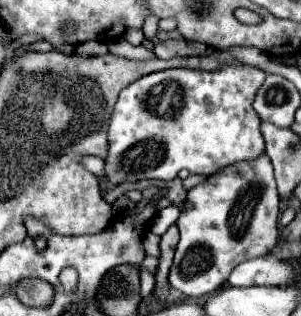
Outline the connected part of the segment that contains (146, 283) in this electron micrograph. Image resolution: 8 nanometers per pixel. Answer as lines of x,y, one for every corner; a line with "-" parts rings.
139,269
141,271
141,297
147,299
151,293
153,293
153,287
155,287
155,279
151,277
151,273
147,273
145,269

